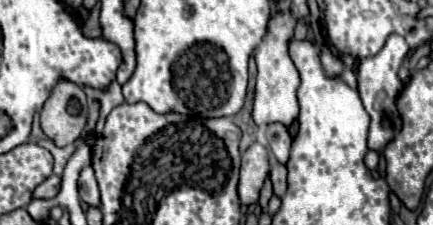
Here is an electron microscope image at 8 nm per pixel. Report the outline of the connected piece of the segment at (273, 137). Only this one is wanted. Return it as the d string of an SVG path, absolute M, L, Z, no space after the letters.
M270 123L266 127L266 139L268 139L268 147L274 153L274 157L280 163L286 163L288 153L290 153L290 143L292 143L292 137L290 137L286 125L282 125L282 123Z

